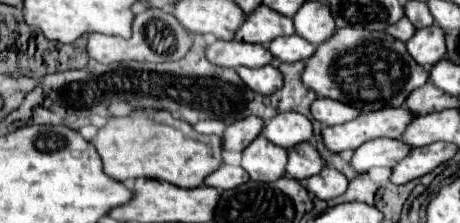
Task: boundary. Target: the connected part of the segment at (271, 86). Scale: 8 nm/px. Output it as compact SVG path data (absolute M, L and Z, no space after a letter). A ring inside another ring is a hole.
M264 66L264 68L236 68L238 76L244 80L246 86L250 86L254 92L260 94L272 94L282 86L282 74L274 66Z

